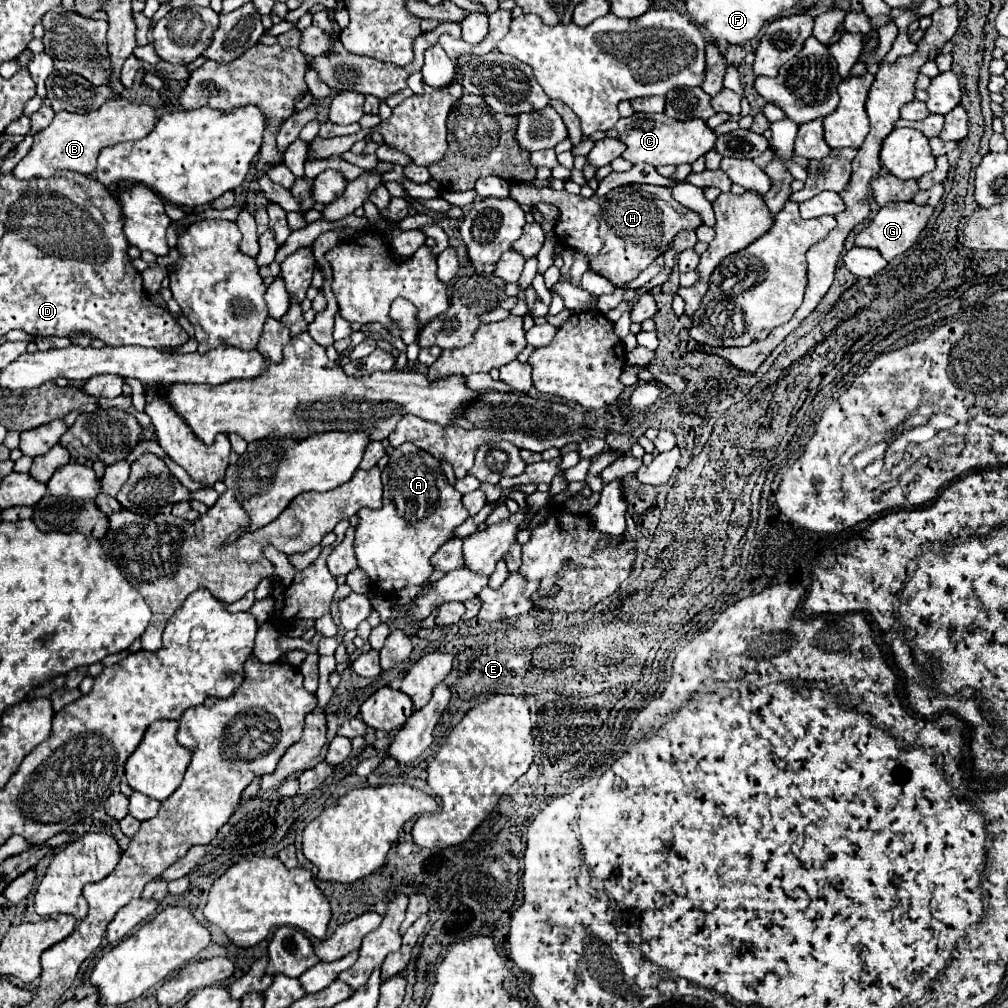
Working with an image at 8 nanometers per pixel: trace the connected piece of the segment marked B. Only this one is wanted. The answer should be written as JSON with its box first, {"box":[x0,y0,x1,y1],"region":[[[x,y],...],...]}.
{"box":[14,98,156,178],"region":[[[112,98],[102,108],[86,114],[58,112],[48,128],[34,134],[32,150],[18,162],[14,174],[18,178],[50,178],[58,170],[74,170],[80,174],[92,174],[96,170],[98,152],[106,146],[126,140],[138,140],[148,136],[156,126],[156,108],[140,104],[128,98]]]}

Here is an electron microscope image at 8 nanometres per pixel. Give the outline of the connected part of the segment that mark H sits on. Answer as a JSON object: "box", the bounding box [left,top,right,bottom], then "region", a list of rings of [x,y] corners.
{"box":[512,184,702,286],"region":[[[514,184],[512,198],[522,206],[536,206],[538,202],[558,206],[560,222],[554,228],[556,236],[564,242],[564,246],[586,254],[590,260],[590,270],[608,278],[614,286],[632,282],[668,250],[670,242],[680,230],[692,230],[702,224],[700,214],[674,200],[668,186],[626,184],[610,190],[604,198],[582,198],[572,196],[566,190],[554,192],[550,188]]]}

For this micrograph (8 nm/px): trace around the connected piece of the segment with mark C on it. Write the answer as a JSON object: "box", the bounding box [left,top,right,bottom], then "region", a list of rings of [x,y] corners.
{"box":[606,112,716,166],"region":[[[636,112],[630,118],[620,118],[616,122],[616,130],[618,132],[606,132],[606,136],[618,138],[620,142],[626,144],[622,158],[632,164],[640,164],[640,162],[646,162],[652,166],[664,166],[664,164],[680,166],[684,162],[692,164],[702,154],[712,150],[714,142],[716,142],[716,134],[704,124],[704,120],[680,122],[680,120],[668,118],[666,114]]]}

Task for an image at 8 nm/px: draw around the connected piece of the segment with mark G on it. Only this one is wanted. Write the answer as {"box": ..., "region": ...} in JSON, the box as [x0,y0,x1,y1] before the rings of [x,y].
{"box":[856,202,934,262],"region":[[[896,202],[896,204],[886,204],[880,208],[880,212],[874,216],[874,220],[856,236],[858,246],[874,248],[878,250],[888,262],[894,260],[896,256],[904,254],[920,236],[920,232],[926,228],[934,208],[932,206],[918,206],[914,202]]]}

